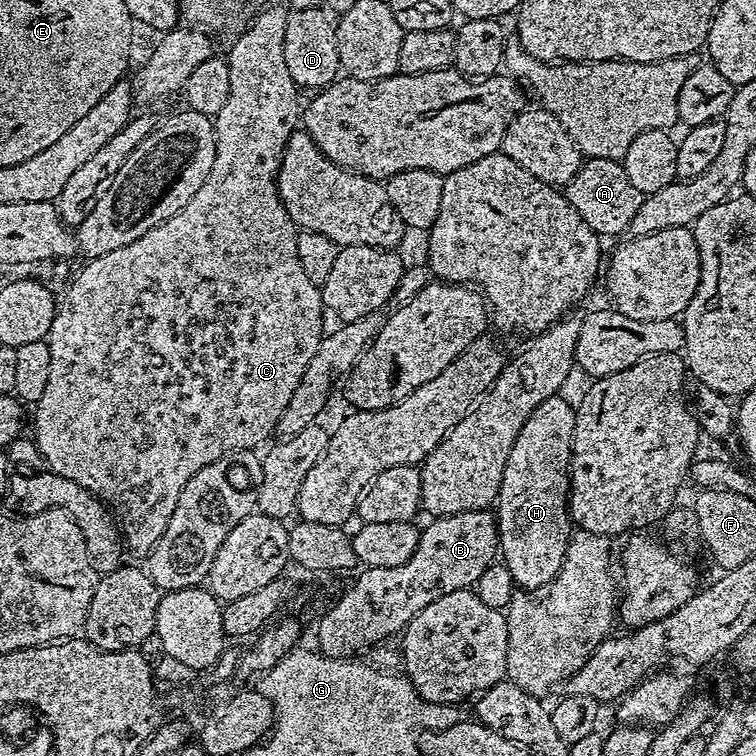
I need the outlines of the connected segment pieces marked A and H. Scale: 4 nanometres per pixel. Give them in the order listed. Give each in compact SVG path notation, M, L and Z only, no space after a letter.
M610 158L585 159L578 174L574 174L574 178L566 185L566 195L570 206L582 214L590 230L594 230L601 238L616 236L619 232L627 233L630 222L634 222L634 214L638 214L638 206L642 206L645 197L645 193L630 186L630 178L623 163Z
M560 394L546 398L526 419L506 460L500 492L494 503L494 515L497 519L496 528L500 531L498 552L502 563L510 570L517 589L543 589L562 570L562 562L574 531L572 515L568 512L568 473L572 463L575 425L575 407L568 405Z

